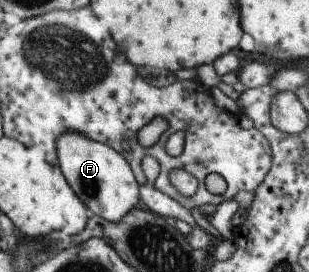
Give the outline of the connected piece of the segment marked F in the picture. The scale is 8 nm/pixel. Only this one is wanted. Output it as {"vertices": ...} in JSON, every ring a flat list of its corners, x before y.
{"vertices":[[66,130,55,139,55,156,72,193,79,197,92,215,114,223,140,204,139,185,128,162,108,144,89,140,80,132]]}

